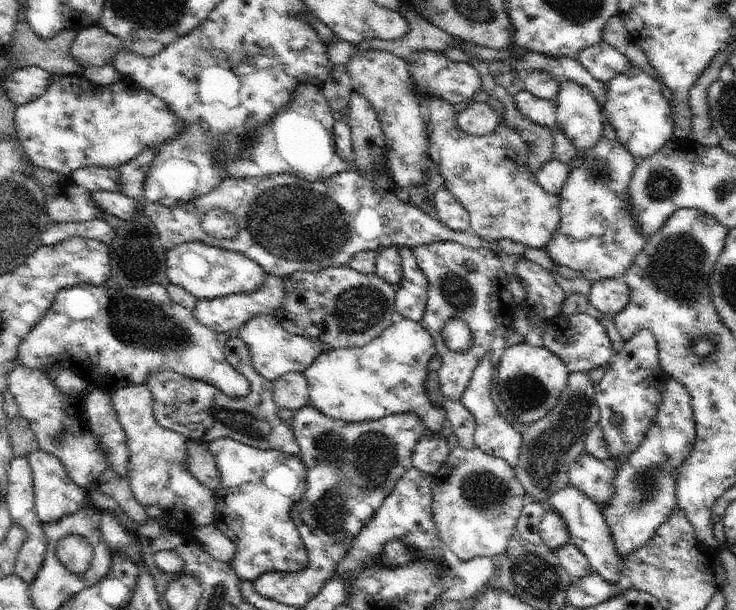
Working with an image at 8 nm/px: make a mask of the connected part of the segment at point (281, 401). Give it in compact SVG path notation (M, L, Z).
M291 372L275 381L274 402L276 406L300 410L309 399L308 379L301 372Z

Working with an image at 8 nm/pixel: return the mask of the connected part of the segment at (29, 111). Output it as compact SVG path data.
M52 75L46 92L36 100L17 107L12 120L17 139L31 162L67 177L80 170L80 167L119 169L146 148L160 147L166 140L178 136L184 130L184 122L178 120L174 112L170 112L164 99L152 94L140 83L121 80L110 86L96 86L81 75Z

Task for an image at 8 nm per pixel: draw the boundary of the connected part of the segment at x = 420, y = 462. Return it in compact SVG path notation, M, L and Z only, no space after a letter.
M425 432L410 454L411 466L429 475L435 475L448 460L450 449L447 439Z

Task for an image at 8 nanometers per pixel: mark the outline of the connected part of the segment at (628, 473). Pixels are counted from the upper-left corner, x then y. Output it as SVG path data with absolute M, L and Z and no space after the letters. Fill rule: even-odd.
M670 377L666 381L662 393L660 412L656 416L652 428L646 432L646 436L644 436L642 444L638 446L638 450L632 452L626 458L626 462L617 470L618 476L614 478L614 496L608 502L608 506L604 506L601 509L602 514L604 514L604 520L606 520L608 528L612 532L612 540L616 544L616 552L620 554L621 558L630 556L636 550L640 550L650 540L650 536L654 536L654 532L660 528L660 524L672 514L672 510L676 510L675 486L678 470L692 448L694 448L695 443L696 426L690 399L690 393L686 386L675 378Z

